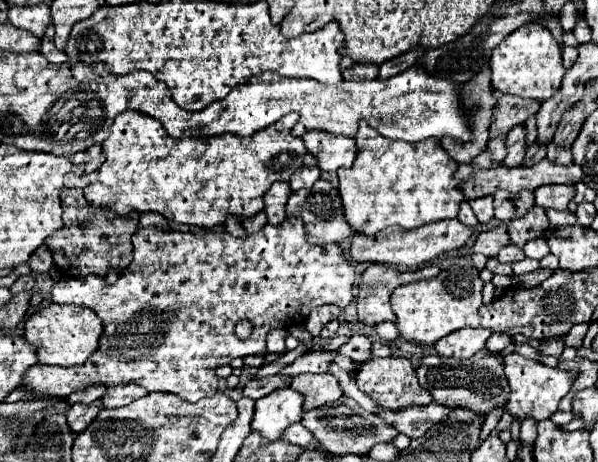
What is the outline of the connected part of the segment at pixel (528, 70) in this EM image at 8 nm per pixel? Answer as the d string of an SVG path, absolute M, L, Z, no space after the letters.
M527 23L507 35L507 39L503 39L503 43L499 43L499 47L495 47L495 51L491 53L489 65L495 91L535 99L541 103L555 95L555 91L559 91L559 83L565 75L559 45L555 43L549 29L545 29L543 25L539 27L537 23Z

